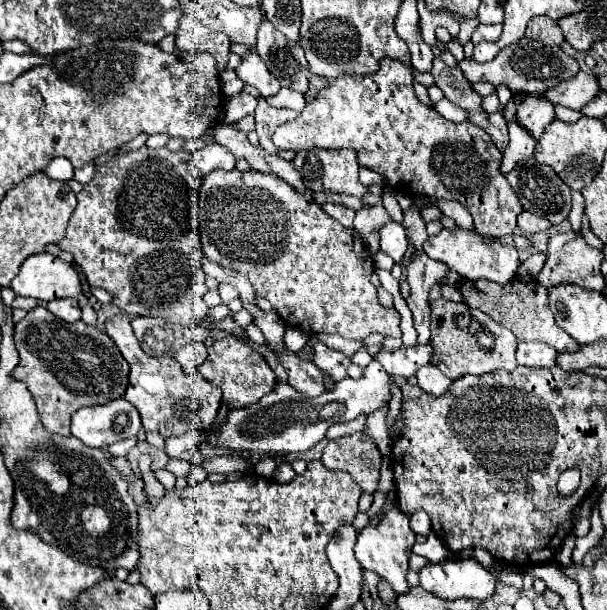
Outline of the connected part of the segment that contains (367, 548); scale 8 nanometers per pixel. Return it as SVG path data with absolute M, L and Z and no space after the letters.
M392 508L376 524L370 524L360 530L356 542L356 560L360 562L362 568L376 572L380 578L386 578L396 594L406 594L410 592L410 586L406 584L406 572L408 572L408 558L412 554L414 538L416 534L410 528L408 516L398 508Z

